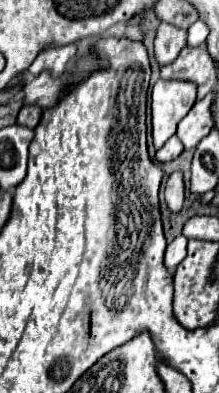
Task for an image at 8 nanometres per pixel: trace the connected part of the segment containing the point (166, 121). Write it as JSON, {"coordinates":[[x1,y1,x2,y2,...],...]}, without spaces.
{"coordinates":[[158,80,152,88,152,136,160,150,176,134,178,122,196,102,196,84,184,80]]}

